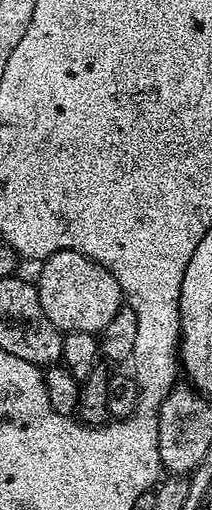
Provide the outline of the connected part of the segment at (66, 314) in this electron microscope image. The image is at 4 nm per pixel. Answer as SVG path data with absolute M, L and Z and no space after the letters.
M70 250L47 257L40 268L40 280L35 281L42 310L61 333L91 332L100 334L122 305L122 293L114 274L103 264L94 262Z

